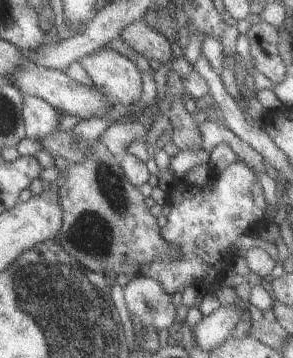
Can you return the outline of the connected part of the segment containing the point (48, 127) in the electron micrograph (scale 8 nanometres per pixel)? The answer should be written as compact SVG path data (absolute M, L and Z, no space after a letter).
M20 90L19 96L21 99L19 116L25 138L30 139L30 141L40 141L55 131L58 117L54 113L54 108L50 107L44 100L25 94Z

